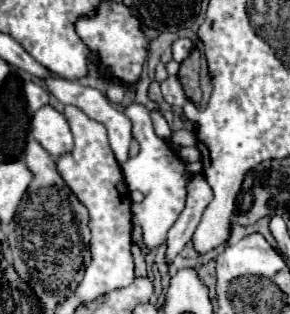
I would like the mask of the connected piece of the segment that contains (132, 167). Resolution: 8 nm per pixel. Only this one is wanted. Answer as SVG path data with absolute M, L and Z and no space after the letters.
M136 103L128 105L126 115L132 121L132 135L140 143L140 153L122 165L122 173L128 189L136 189L144 193L144 201L132 205L132 215L134 215L134 223L144 229L144 243L150 249L156 249L160 243L164 243L168 229L174 225L174 221L184 209L186 185L190 181L190 173L186 171L184 161L178 161L176 153L170 147L166 147L168 143L154 133L150 113L144 105L136 105Z

